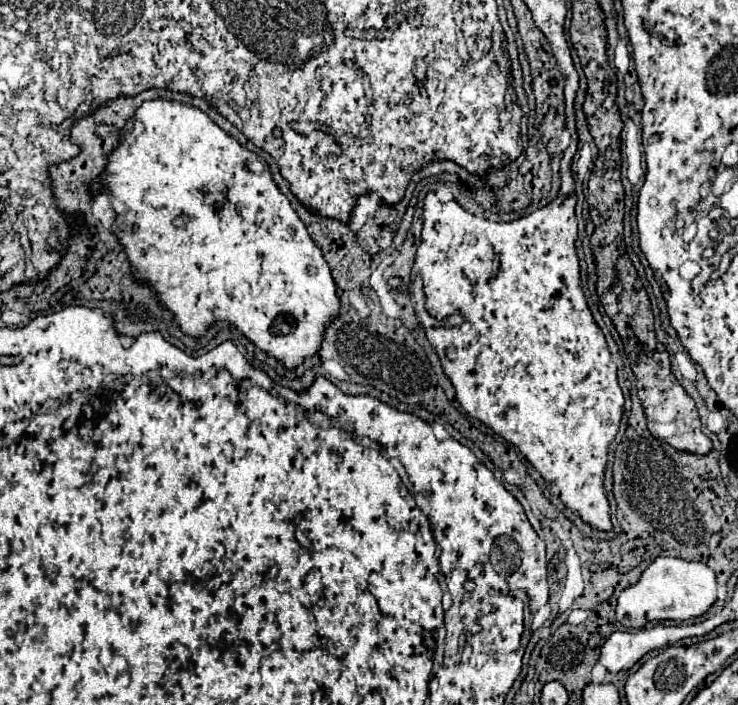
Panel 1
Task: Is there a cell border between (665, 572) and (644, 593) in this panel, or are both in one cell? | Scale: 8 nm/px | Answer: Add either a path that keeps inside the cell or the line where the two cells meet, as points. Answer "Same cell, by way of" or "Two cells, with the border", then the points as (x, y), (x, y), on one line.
Same cell, by way of (657, 587)

